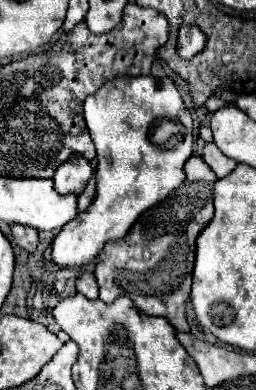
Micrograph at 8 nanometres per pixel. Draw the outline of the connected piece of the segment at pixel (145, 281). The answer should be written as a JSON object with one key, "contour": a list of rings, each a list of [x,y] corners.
{"contour":[[[192,156],[186,162],[184,172],[186,180],[180,188],[160,204],[146,210],[124,238],[104,246],[104,252],[96,258],[94,270],[100,300],[112,304],[116,298],[128,296],[140,312],[148,316],[164,316],[176,330],[188,330],[184,304],[190,296],[196,236],[214,216],[212,190],[218,180],[218,176],[198,156]]]}

